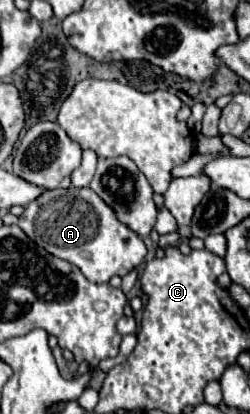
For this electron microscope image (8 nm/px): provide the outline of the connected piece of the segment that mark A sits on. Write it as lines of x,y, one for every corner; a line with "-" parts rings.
89,187
43,191
25,207
17,225
47,253
81,269
91,283
107,283
113,275
125,277
137,269
147,255
143,239
121,223
117,213

